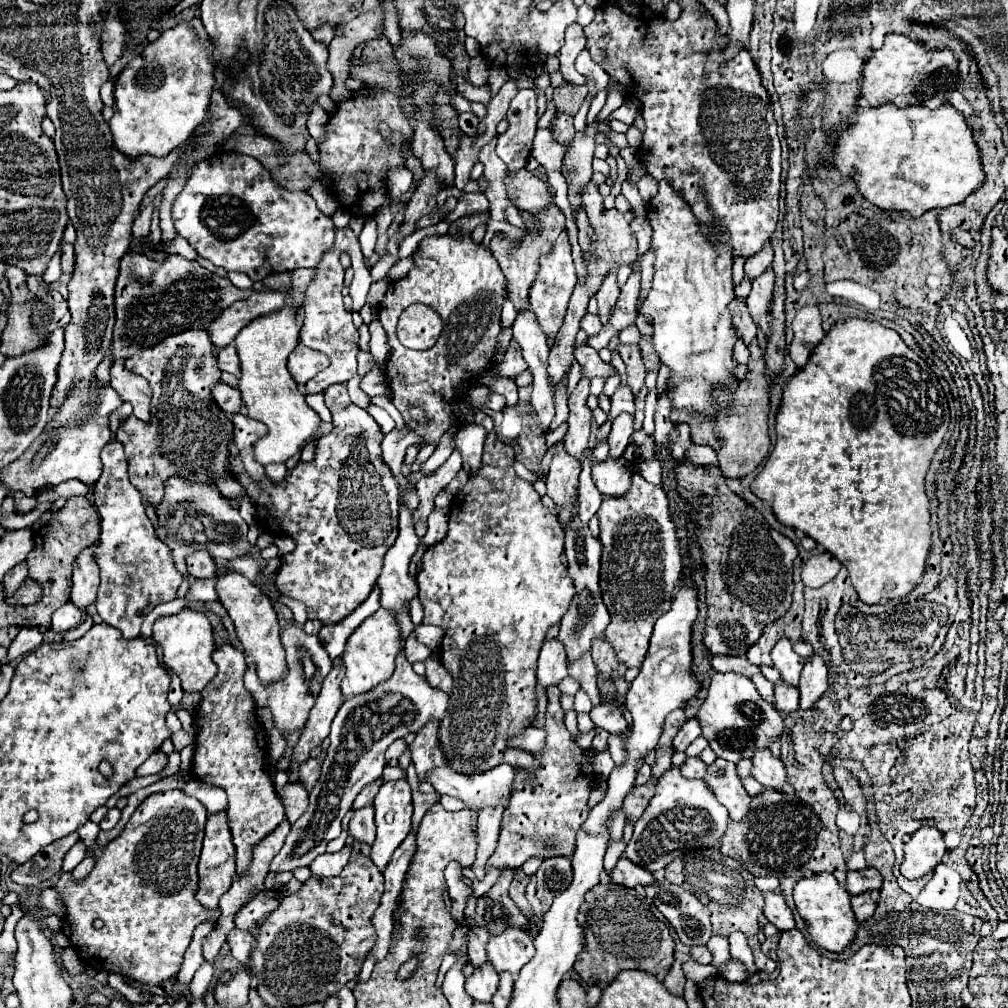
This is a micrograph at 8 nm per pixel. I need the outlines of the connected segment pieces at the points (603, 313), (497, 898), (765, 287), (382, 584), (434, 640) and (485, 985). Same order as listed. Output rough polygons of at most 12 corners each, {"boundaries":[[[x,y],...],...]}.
{"boundaries":[[[617,268],[595,294],[599,320],[607,324],[615,308],[619,286],[615,282]],[[505,870],[479,898],[475,918],[491,934],[527,920],[509,898],[513,870]],[[773,270],[753,278],[747,306],[767,334]],[[399,500],[399,536],[377,578],[383,608],[397,612],[403,640],[415,628],[405,602],[417,594],[407,574],[419,546],[413,510]],[[419,624],[417,640],[439,650],[445,630],[441,626]],[[485,962],[467,976],[465,992],[491,1002],[497,992],[493,964]]]}

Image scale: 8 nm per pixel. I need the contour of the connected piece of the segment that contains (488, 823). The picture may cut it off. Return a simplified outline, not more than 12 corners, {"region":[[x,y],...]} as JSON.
{"region":[[503,804],[479,812],[473,870],[485,870],[497,844]]}

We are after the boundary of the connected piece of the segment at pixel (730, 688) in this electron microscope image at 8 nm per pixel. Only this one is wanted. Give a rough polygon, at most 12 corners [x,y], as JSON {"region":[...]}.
{"region":[[711,674],[697,716],[717,758],[739,762],[783,732],[741,674]]}

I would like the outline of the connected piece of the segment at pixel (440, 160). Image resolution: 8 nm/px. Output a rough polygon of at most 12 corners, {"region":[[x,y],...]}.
{"region":[[413,120],[413,154],[453,186],[453,158],[427,122]]}

